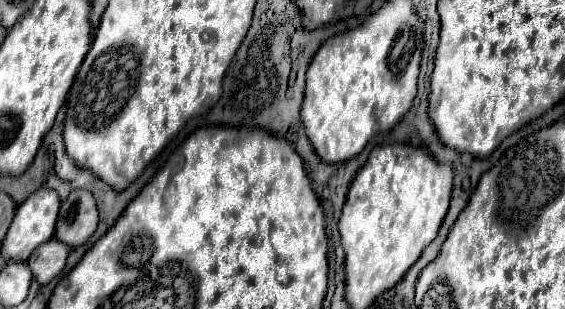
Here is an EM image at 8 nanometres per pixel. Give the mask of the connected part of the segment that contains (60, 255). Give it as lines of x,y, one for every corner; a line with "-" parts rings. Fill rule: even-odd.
54,238
44,242
40,248
36,248
36,252
28,258
28,266
32,270
34,280
40,286
46,286
54,276
60,274
68,254
70,254
70,248
66,244
60,244

